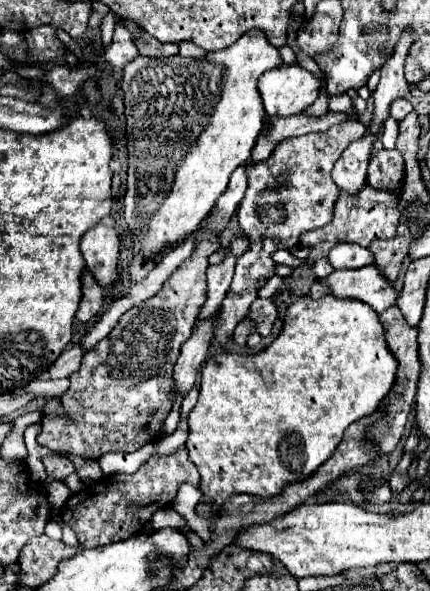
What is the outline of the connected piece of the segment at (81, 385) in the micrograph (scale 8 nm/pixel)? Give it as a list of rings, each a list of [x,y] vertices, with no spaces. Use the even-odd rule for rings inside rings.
[[[208,228],[198,232],[198,240],[192,256],[182,262],[172,276],[164,282],[150,300],[130,308],[114,326],[114,330],[100,340],[90,352],[84,354],[80,368],[70,376],[70,390],[60,398],[64,416],[46,414],[42,418],[42,432],[38,444],[54,452],[76,454],[84,460],[98,460],[106,452],[134,452],[140,446],[154,442],[164,434],[162,424],[172,408],[174,378],[172,368],[180,356],[180,346],[190,338],[201,307],[207,296],[206,270],[208,258],[220,248],[220,234],[212,234]]]

